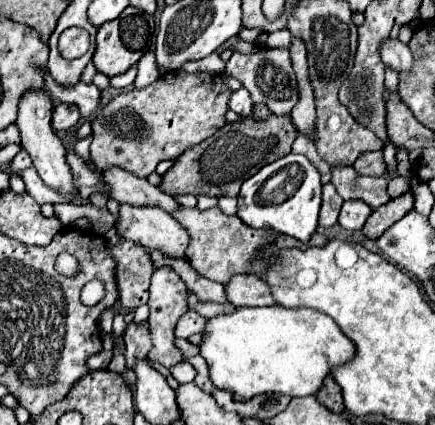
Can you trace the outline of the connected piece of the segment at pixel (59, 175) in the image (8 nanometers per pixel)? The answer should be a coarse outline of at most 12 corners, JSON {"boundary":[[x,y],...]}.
{"boundary":[[45,90],[23,96],[17,128],[45,186],[79,196]]}

